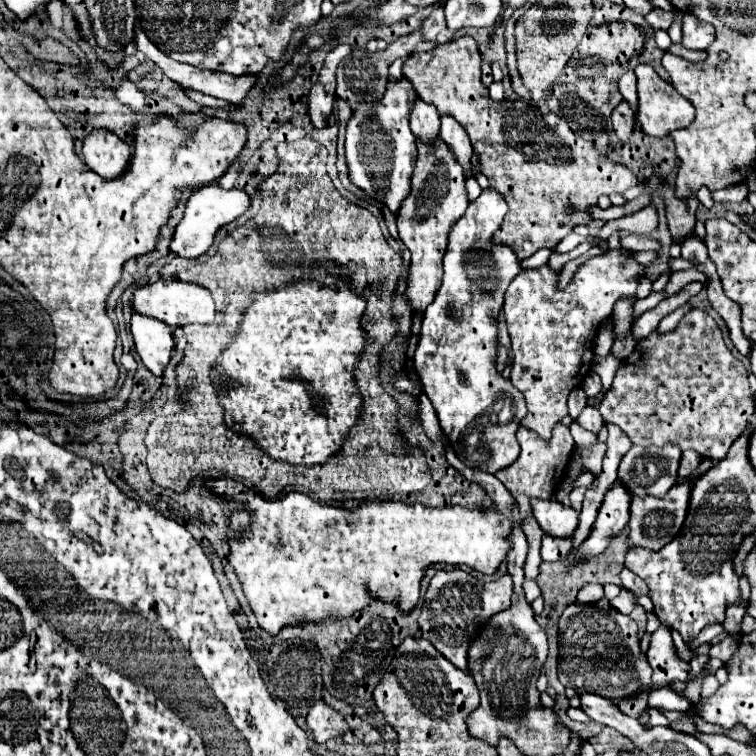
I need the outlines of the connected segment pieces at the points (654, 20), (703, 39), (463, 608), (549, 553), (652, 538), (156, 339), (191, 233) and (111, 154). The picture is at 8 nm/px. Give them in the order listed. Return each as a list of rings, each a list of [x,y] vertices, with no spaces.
[[[656,8],[646,16],[646,20],[654,30],[668,30],[674,24],[674,12],[664,12]]]
[[[694,14],[684,16],[682,30],[684,30],[682,46],[692,48],[692,50],[706,50],[716,38],[714,36],[714,26],[710,26],[708,22],[698,20]]]
[[[438,570],[428,586],[424,608],[418,618],[422,638],[430,640],[448,662],[452,662],[460,670],[466,670],[466,652],[470,646],[470,638],[474,638],[478,626],[482,626],[490,616],[510,608],[510,596],[512,596],[510,574],[504,574],[492,582],[480,582],[472,574],[462,570],[452,572]]]
[[[544,534],[542,538],[542,560],[558,562],[564,560],[572,550],[572,538],[554,538]]]
[[[676,482],[664,498],[654,498],[654,496],[646,496],[646,498],[632,498],[632,508],[630,508],[630,544],[632,546],[642,546],[642,548],[650,548],[650,550],[660,550],[662,546],[666,546],[682,528],[684,518],[688,514],[688,506],[690,506],[690,492],[692,492],[692,482]]]
[[[134,314],[130,322],[130,332],[134,336],[134,346],[144,366],[154,376],[162,376],[174,348],[172,328],[164,322],[158,322],[156,318]]]
[[[202,186],[198,190],[194,190],[192,196],[188,198],[188,202],[186,202],[184,218],[176,226],[174,238],[170,242],[170,250],[180,258],[198,258],[198,256],[202,256],[212,246],[216,232],[222,226],[234,222],[248,208],[250,208],[250,196],[244,190],[238,190],[238,188],[224,190],[220,186]]]
[[[92,130],[84,138],[84,162],[104,180],[122,176],[132,160],[132,146],[108,130]]]

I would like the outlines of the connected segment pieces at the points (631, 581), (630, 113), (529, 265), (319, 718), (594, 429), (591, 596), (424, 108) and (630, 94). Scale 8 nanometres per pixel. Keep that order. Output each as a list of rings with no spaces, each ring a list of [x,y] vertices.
[[[626,568],[622,570],[622,584],[624,584],[626,590],[634,592],[634,596],[648,596],[650,594],[646,582],[642,578],[638,578],[636,574],[632,574],[630,570],[626,570]]]
[[[626,102],[618,104],[616,110],[612,112],[612,126],[614,126],[614,132],[620,138],[620,142],[628,142],[628,138],[634,130],[634,110],[630,110],[630,106]]]
[[[540,249],[538,252],[521,262],[522,270],[539,268],[547,263],[552,252],[551,249]]]
[[[318,700],[308,716],[306,716],[306,724],[308,728],[312,730],[314,734],[314,740],[318,744],[326,744],[330,738],[336,738],[336,736],[342,736],[346,730],[348,730],[348,724],[344,720],[344,716],[336,710],[332,710],[326,702]]]
[[[586,406],[586,408],[582,410],[582,414],[576,418],[576,422],[578,422],[582,428],[590,430],[592,434],[598,434],[598,432],[602,430],[602,426],[604,426],[602,416],[598,414],[598,410],[596,410],[594,406]]]
[[[590,584],[578,592],[578,604],[592,606],[592,604],[598,604],[602,598],[604,598],[604,590],[598,584]]]
[[[416,100],[416,106],[410,116],[410,128],[412,128],[412,134],[420,142],[424,142],[428,146],[434,144],[440,136],[440,116],[434,110],[434,106],[430,106],[422,100]]]
[[[630,70],[626,72],[620,82],[618,82],[618,88],[620,88],[620,94],[624,96],[624,100],[636,110],[636,104],[638,104],[638,98],[636,98],[636,74]]]

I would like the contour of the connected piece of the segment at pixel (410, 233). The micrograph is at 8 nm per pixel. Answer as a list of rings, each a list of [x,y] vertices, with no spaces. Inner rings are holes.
[[[438,142],[434,150],[418,146],[418,160],[412,174],[412,192],[402,204],[402,210],[398,212],[396,218],[400,240],[412,252],[404,298],[410,302],[412,314],[418,320],[422,320],[426,306],[434,300],[442,284],[442,258],[446,254],[448,232],[466,212],[466,208],[468,208],[468,196],[466,196],[462,166],[454,160],[450,148],[444,142]]]

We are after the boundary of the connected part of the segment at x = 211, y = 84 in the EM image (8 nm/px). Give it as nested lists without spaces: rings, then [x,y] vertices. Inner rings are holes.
[[[140,26],[136,28],[138,36],[136,36],[136,48],[140,52],[144,52],[170,80],[178,82],[180,86],[188,86],[192,90],[204,92],[208,96],[214,98],[222,98],[228,102],[242,102],[246,98],[246,94],[250,92],[250,88],[256,84],[256,76],[242,76],[242,78],[230,78],[230,74],[214,74],[210,70],[198,70],[186,64],[180,64],[176,60],[170,60],[166,54],[162,54],[152,42],[150,38],[140,30]]]

